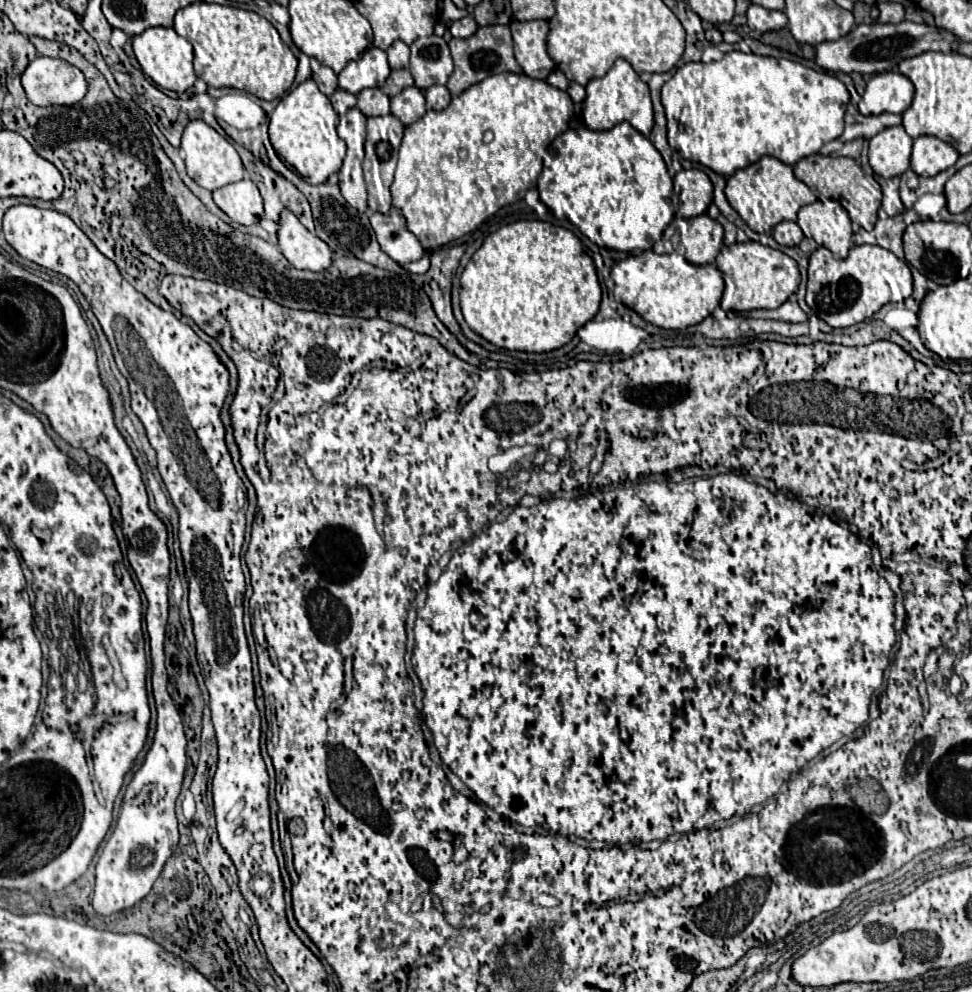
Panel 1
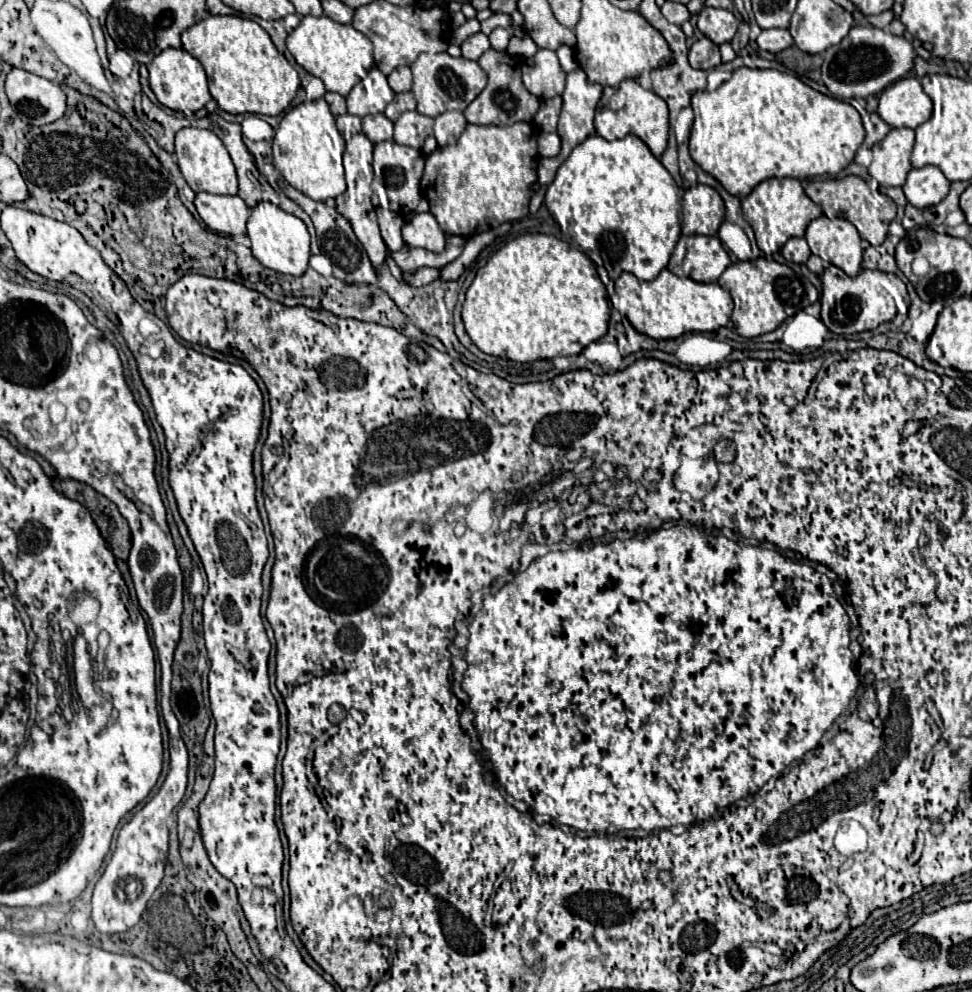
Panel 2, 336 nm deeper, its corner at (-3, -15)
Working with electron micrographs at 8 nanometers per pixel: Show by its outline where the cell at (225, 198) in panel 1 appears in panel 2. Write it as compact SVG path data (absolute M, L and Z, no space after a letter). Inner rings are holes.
M199 192L193 204L209 230L227 236L245 234L249 206L239 196L215 196L209 192Z

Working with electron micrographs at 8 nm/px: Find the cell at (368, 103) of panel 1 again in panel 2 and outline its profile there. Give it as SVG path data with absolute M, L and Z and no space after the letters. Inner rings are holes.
M373 114L363 118L363 134L371 142L385 142L393 138L393 122L385 118L385 114Z

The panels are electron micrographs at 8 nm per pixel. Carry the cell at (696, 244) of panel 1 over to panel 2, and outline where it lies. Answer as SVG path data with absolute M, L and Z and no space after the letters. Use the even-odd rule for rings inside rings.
M681 235L667 268L695 282L717 282L729 264L731 258L717 236Z

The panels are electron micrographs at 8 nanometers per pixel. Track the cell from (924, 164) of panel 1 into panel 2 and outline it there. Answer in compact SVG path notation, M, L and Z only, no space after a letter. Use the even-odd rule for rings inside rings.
M935 166L927 168L913 168L907 174L907 180L903 184L903 194L909 204L923 210L929 206L939 204L947 192L951 182L943 176L943 172Z

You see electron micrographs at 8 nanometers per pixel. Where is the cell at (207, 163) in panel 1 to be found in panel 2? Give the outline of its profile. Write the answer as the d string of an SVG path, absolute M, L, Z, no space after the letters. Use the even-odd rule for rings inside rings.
M181 128L175 136L175 154L179 158L177 164L181 168L181 174L193 192L237 194L237 174L231 156L225 144L211 130Z

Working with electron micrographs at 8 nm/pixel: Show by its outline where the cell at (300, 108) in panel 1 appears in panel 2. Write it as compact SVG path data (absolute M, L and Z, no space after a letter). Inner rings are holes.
M323 98L303 102L281 118L281 124L273 138L273 166L293 188L313 200L325 202L327 198L337 198L345 192L345 172L341 160L343 150L345 140L335 128L335 116L331 114L327 102Z

